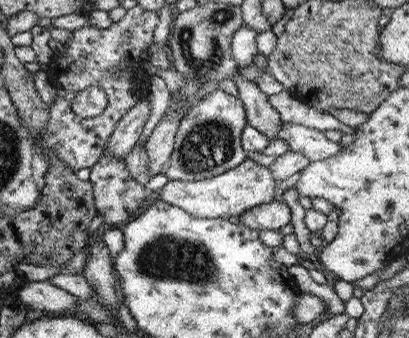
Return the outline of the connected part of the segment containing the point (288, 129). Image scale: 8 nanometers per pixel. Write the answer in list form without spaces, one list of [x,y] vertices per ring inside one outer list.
[[[283,123],[279,127],[278,138],[289,144],[289,150],[303,154],[309,163],[329,158],[345,147],[331,142],[324,131],[295,123]]]

